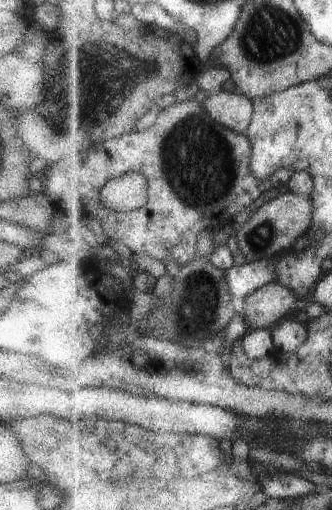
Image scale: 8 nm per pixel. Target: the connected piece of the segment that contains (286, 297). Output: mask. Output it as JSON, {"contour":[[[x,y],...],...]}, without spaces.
{"contour":[[[279,281],[266,284],[257,289],[244,301],[243,311],[246,314],[250,329],[267,328],[294,309],[299,295]]]}

